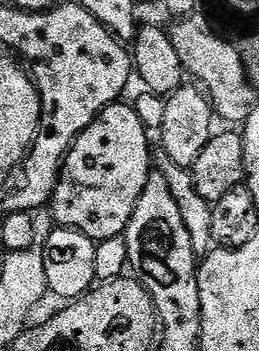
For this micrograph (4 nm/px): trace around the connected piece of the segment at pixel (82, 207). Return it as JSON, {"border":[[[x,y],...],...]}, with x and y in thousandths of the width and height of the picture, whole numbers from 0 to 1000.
{"border":[[[471,296],[417,302],[259,430],[201,575],[228,644],[301,652],[367,692],[483,667],[587,490],[571,370],[541,350],[514,296]]]}

